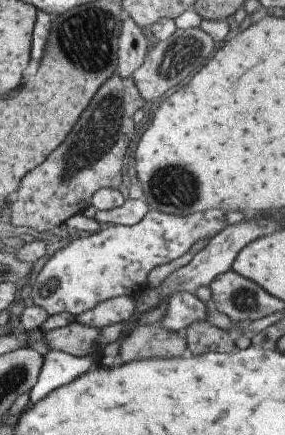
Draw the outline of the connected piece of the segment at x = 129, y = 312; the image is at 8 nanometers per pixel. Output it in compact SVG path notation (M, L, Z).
M134 296L114 297L78 315L75 321L99 329L115 323L123 323L135 315L135 302Z

